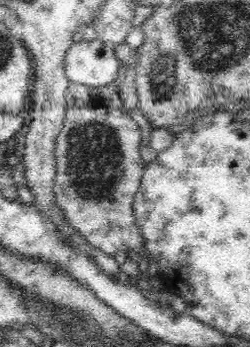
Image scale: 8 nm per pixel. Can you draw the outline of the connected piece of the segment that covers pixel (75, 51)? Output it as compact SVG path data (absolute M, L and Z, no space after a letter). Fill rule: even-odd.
M98 38L89 42L80 40L70 46L66 54L66 74L72 83L80 83L97 90L118 79L122 62L116 58L116 50L112 43Z

